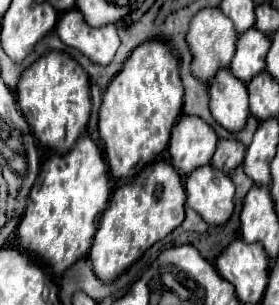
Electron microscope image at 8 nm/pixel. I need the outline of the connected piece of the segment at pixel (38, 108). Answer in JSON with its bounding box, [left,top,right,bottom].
[17,52,91,154]

